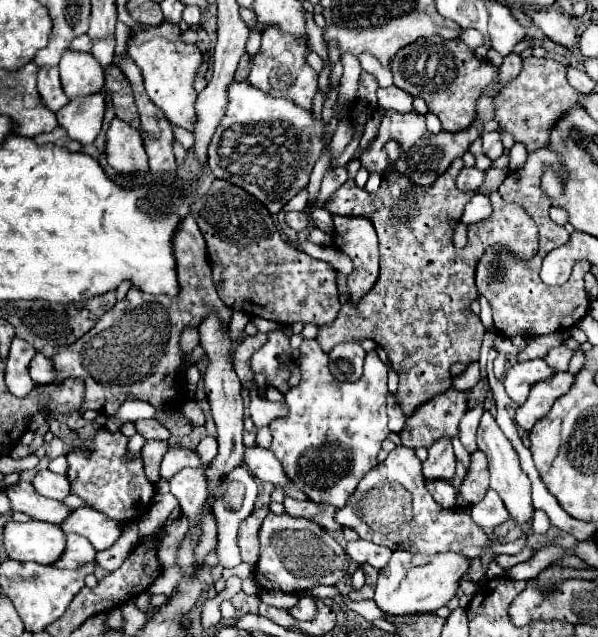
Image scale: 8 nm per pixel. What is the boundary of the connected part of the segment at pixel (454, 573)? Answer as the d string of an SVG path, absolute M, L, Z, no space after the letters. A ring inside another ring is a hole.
M396 550L388 566L380 570L374 602L378 604L378 608L382 608L382 612L394 616L436 612L456 596L460 580L466 576L468 568L470 568L470 558L458 552L428 556L428 554L412 554L406 550Z

